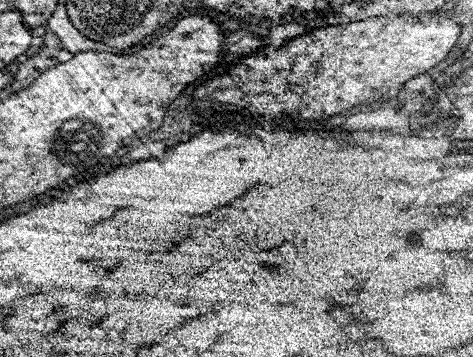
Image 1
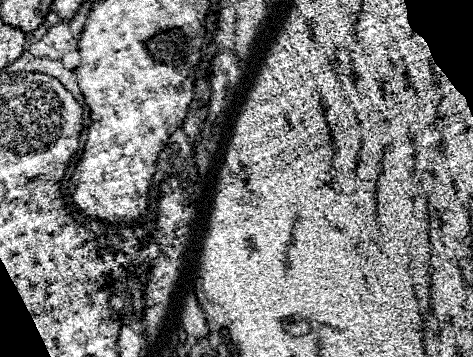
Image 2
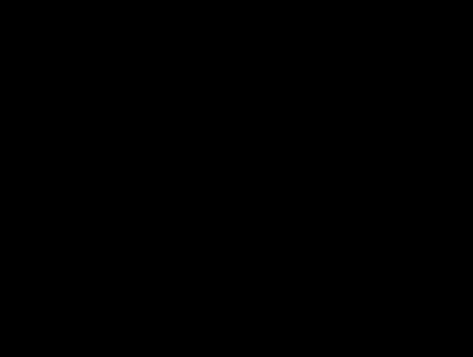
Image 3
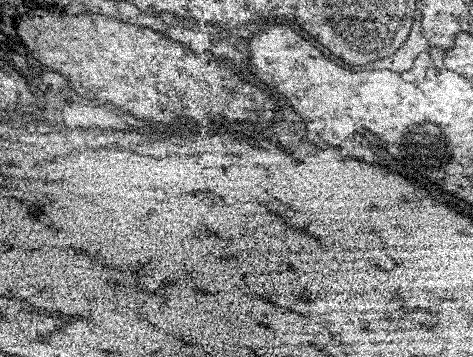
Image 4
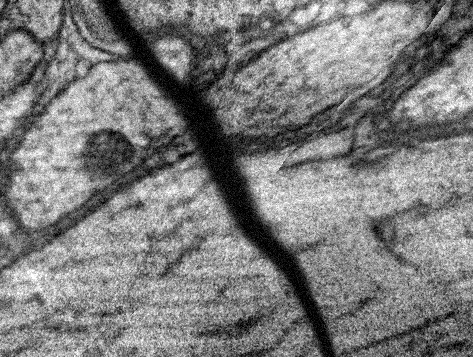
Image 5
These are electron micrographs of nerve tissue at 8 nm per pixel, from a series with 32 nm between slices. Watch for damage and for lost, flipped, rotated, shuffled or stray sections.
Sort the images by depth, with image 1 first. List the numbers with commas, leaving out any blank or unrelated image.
1, 4, 5, 2

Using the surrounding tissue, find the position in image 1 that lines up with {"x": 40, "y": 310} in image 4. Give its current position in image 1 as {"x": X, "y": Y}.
{"x": 437, "y": 354}

